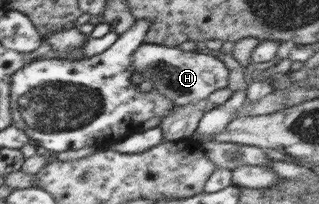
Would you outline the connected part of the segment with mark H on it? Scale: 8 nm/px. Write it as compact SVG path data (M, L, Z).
M143 42L132 55L132 70L142 78L150 79L154 92L162 94L176 106L184 106L201 99L207 99L216 90L228 87L233 75L226 65L212 55L183 51L177 46L163 46Z

